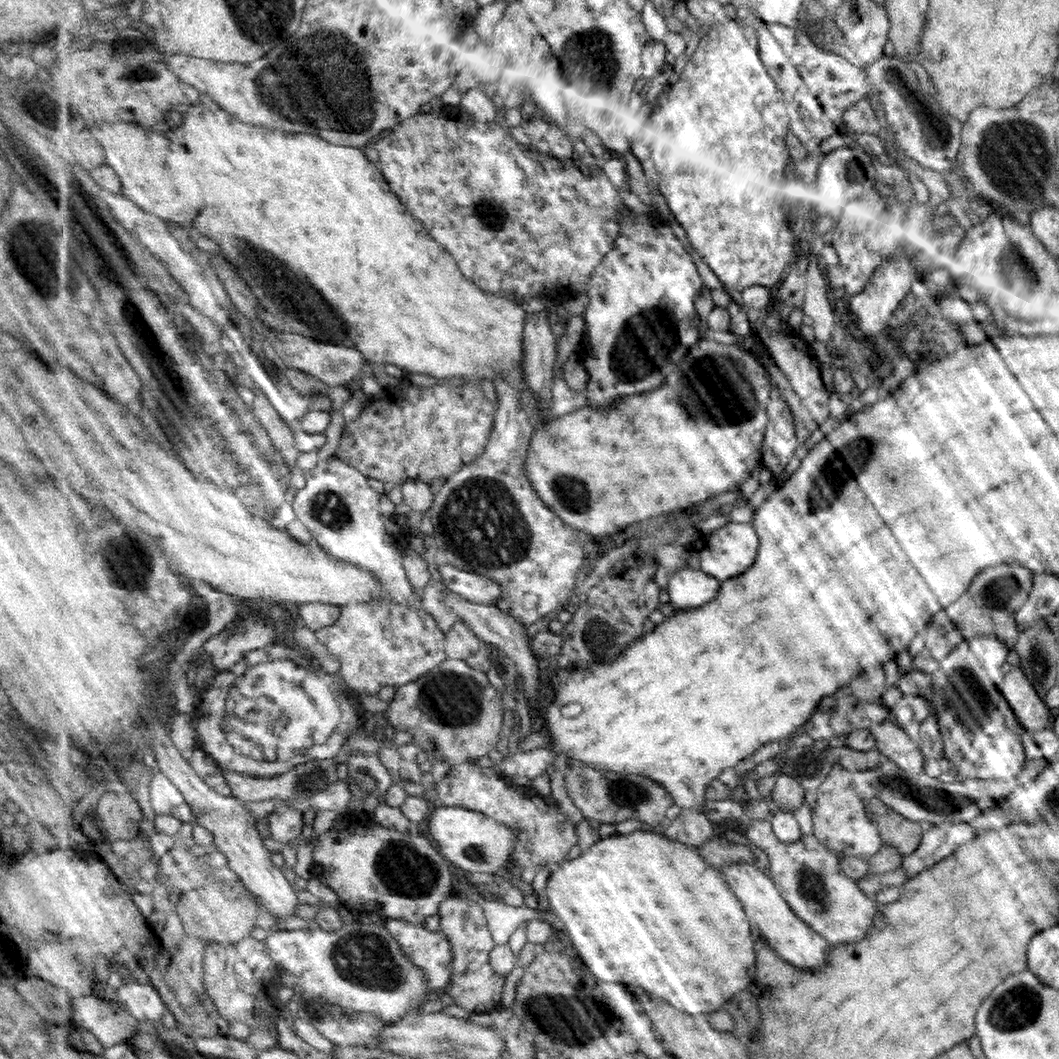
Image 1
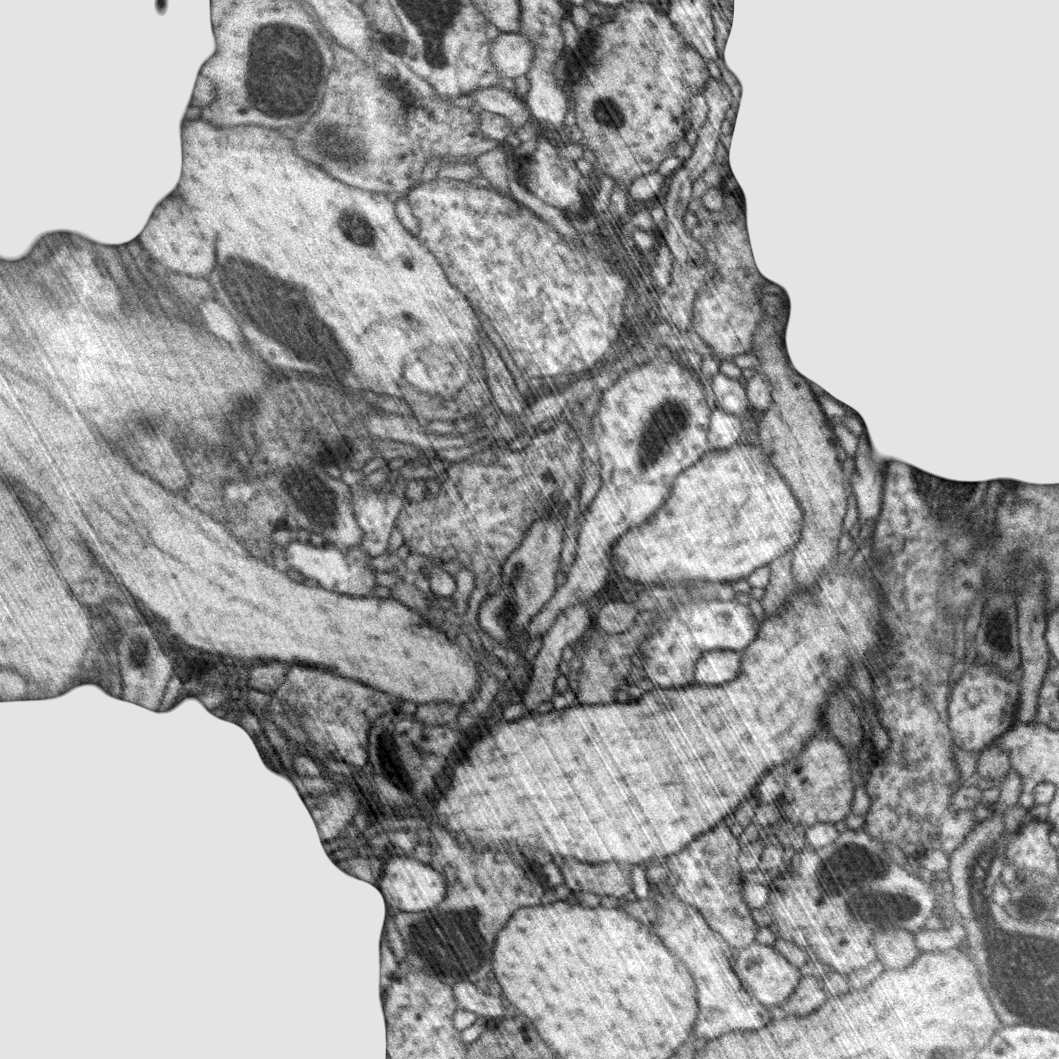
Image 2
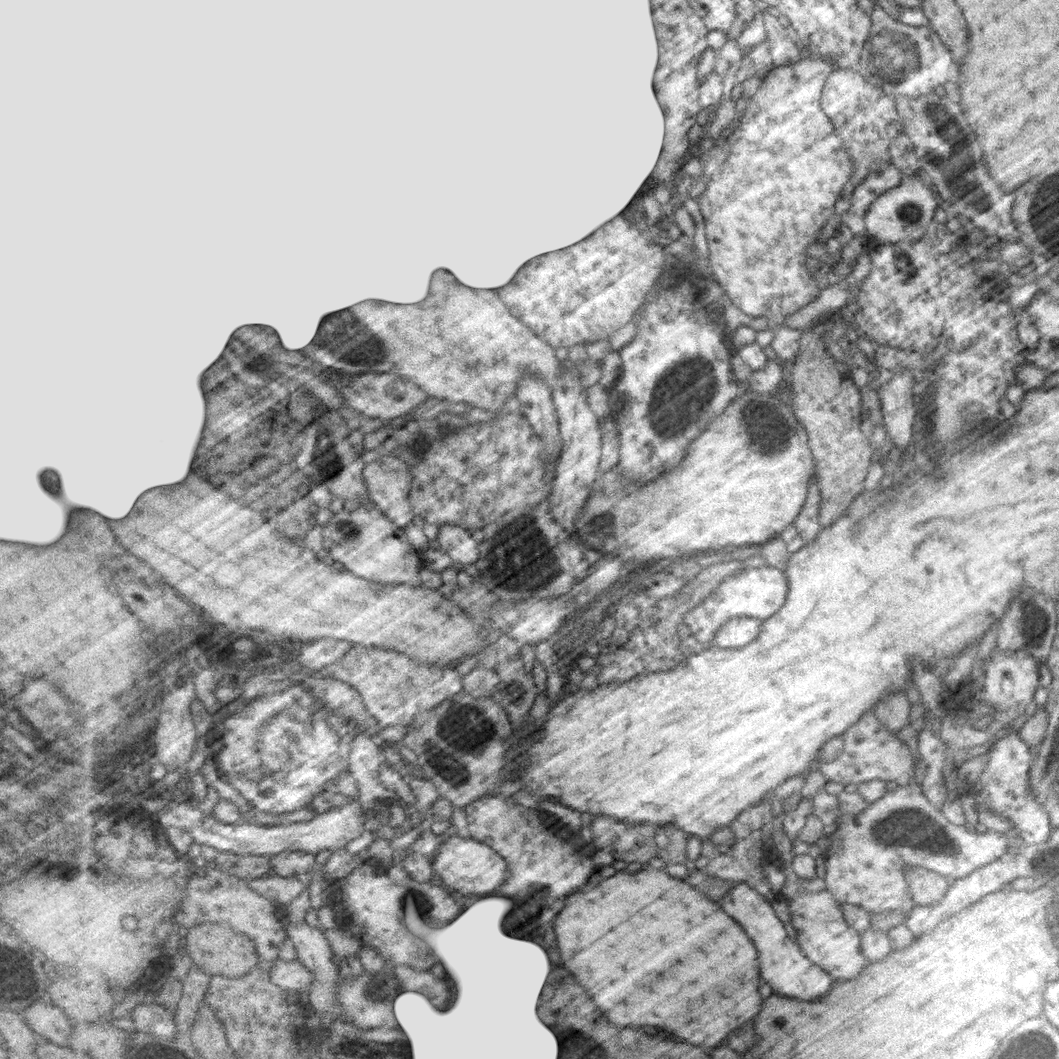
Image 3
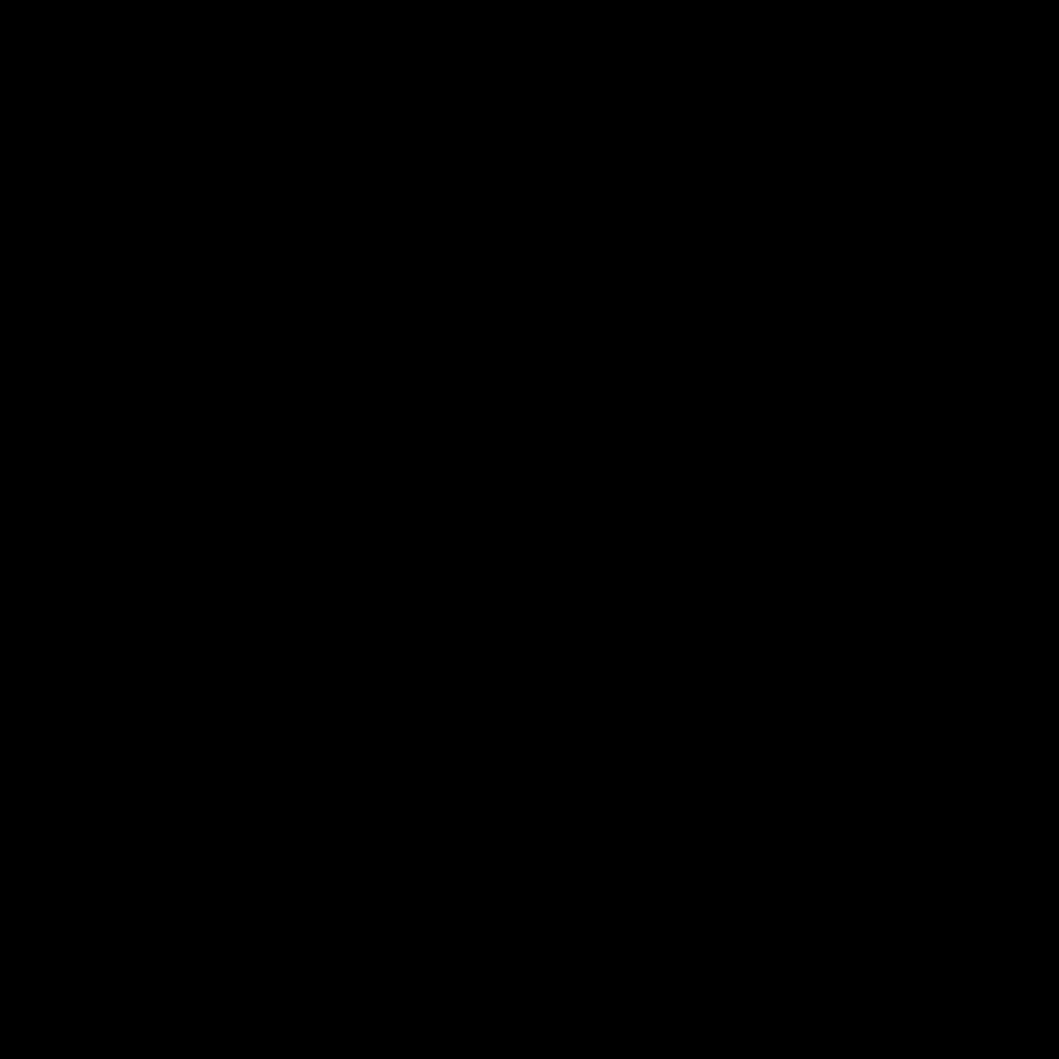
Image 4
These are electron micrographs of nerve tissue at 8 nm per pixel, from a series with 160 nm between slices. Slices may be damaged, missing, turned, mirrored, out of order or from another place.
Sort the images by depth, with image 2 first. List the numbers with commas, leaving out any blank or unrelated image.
2, 3, 1

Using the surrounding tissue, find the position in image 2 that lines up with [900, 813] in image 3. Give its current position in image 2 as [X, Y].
[858, 856]

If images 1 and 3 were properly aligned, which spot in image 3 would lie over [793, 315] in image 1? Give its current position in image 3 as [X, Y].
[830, 361]

